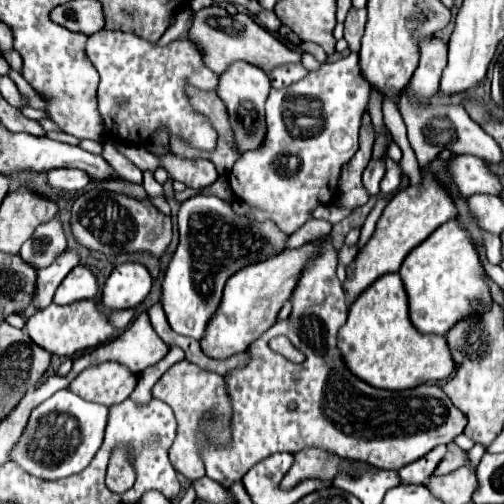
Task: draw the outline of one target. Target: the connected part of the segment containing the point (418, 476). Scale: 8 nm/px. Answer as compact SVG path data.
M438 445L426 457L402 467L400 469L402 483L414 483L414 485L426 483L426 479L434 473L434 469L438 467L438 461L442 461L444 455L446 455L446 445Z

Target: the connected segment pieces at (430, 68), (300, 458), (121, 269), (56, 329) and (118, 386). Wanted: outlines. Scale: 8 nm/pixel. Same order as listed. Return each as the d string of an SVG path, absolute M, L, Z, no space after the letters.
M426 37L420 41L420 65L414 71L410 91L416 99L426 101L438 91L442 69L446 67L446 43L436 37Z
M306 447L294 455L294 463L286 473L286 477L282 479L282 489L292 489L292 485L308 477L318 477L320 481L332 481L334 465L338 465L338 455L326 453L326 449Z
M122 263L114 267L102 287L102 305L108 311L134 309L150 293L152 277L140 263Z
M92 299L88 301L76 301L72 305L48 305L46 309L36 311L32 317L28 317L24 331L30 335L30 339L46 349L52 355L60 357L72 357L84 349L92 349L96 345L102 345L110 341L118 331L108 323L108 313L100 313L98 303Z
M102 363L88 367L68 385L68 389L86 401L110 407L128 399L136 387L136 381L136 375L128 367L120 363Z

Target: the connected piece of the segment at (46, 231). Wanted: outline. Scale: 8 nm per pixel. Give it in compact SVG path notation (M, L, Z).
M54 217L52 221L40 225L32 239L28 239L22 249L20 249L20 257L30 263L34 269L44 269L48 267L62 251L66 251L66 235L64 235L64 227L58 221L58 217Z

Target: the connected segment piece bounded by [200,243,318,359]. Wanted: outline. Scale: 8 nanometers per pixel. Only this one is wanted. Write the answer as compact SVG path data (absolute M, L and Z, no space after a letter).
M302 245L300 249L286 249L262 263L248 265L226 281L222 305L214 315L214 321L206 327L206 337L202 337L200 347L212 359L228 359L234 353L248 349L264 331L268 331L278 317L284 301L290 299L304 263L308 263L318 249L314 245Z

